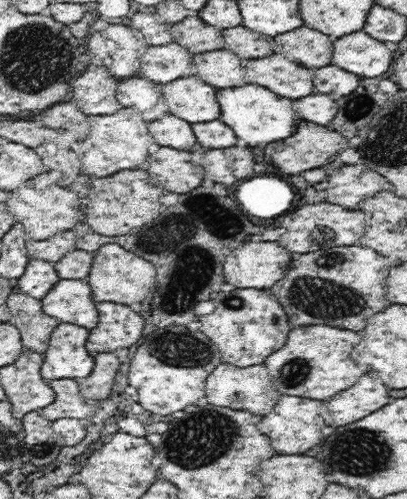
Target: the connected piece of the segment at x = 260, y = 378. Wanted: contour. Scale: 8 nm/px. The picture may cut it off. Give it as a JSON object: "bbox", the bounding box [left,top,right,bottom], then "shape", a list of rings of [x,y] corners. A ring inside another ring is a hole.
{"bbox":[205,362,277,415],"shape":[[[221,362],[207,378],[207,397],[205,403],[219,407],[228,407],[235,410],[245,409],[255,415],[268,415],[274,408],[277,391],[271,387],[267,366],[263,364],[251,367],[238,368],[227,362]],[[209,401],[209,403],[207,403]]]}

